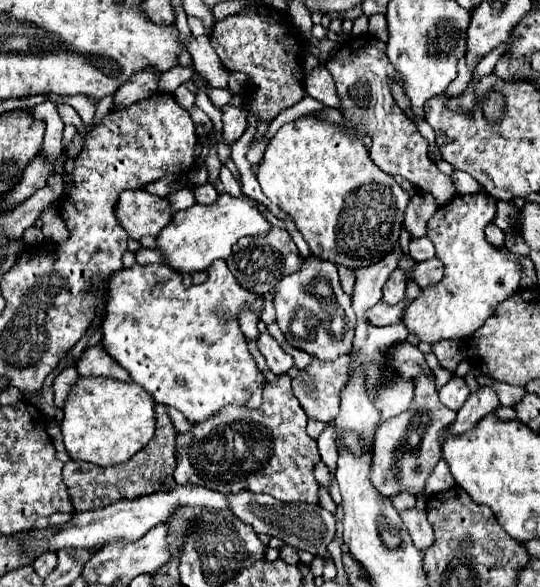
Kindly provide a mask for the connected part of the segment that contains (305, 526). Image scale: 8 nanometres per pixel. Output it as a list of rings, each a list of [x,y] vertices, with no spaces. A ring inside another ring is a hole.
[[[232,494],[228,496],[230,510],[246,524],[254,528],[256,534],[268,534],[282,538],[286,544],[306,550],[314,556],[330,558],[326,546],[334,538],[334,516],[324,510],[320,504],[294,504],[294,502],[280,502],[266,494]]]

